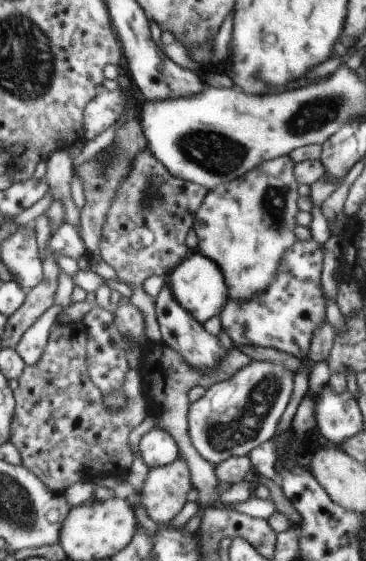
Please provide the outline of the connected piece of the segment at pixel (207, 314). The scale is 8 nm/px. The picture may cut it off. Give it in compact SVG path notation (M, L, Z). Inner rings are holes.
M193 251L188 259L184 259L167 275L167 283L173 298L184 308L198 323L203 324L206 319L216 315L226 301L226 283L220 267L214 260L198 251Z

